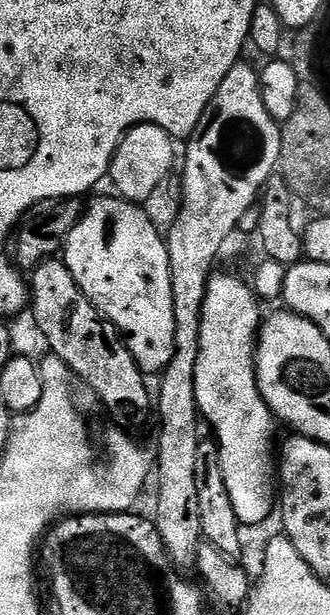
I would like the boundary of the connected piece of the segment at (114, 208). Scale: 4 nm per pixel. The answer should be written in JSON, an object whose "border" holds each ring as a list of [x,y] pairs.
{"border":[[[121,196],[98,198],[85,207],[76,228],[64,243],[64,261],[76,284],[88,296],[88,300],[122,335],[128,352],[136,360],[143,374],[161,375],[172,360],[176,344],[176,320],[172,312],[172,272],[170,257],[163,231],[154,227],[154,222],[145,214],[141,205],[127,202]]]}

